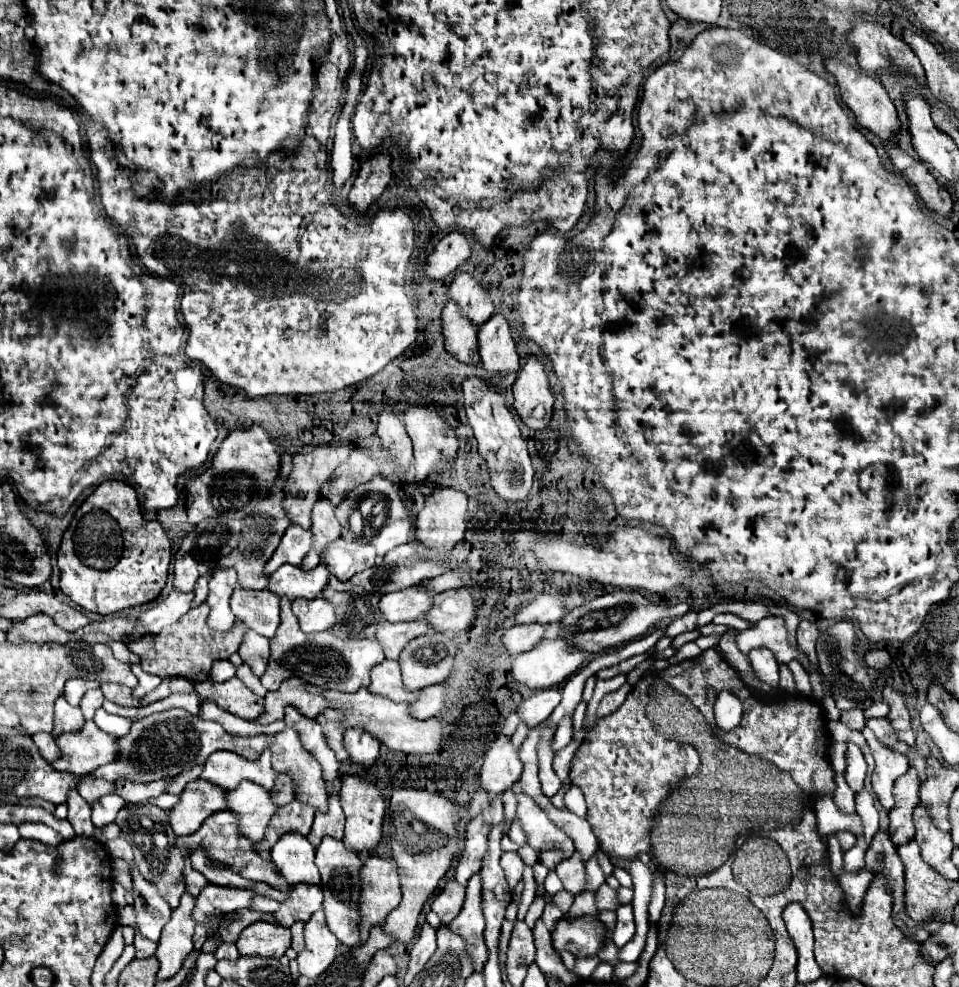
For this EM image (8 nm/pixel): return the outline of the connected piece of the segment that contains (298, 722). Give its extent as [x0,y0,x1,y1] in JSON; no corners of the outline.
[284,709,338,781]

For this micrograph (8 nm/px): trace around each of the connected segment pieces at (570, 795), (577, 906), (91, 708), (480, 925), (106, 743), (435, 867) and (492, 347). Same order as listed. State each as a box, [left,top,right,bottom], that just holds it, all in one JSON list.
[[564,785,586,816],[564,893,598,919],[80,689,104,719],[448,875,488,971],[52,721,120,777],[384,789,458,943],[478,313,520,373]]

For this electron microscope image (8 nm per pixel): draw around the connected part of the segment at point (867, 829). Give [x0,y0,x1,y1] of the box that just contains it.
[856,789,878,845]

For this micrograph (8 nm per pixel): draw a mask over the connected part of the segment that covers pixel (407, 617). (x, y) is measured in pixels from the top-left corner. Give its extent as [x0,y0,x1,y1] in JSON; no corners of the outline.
[378,587,432,623]

